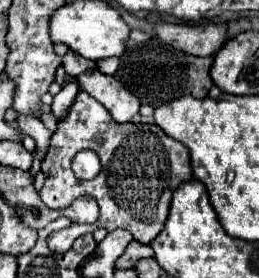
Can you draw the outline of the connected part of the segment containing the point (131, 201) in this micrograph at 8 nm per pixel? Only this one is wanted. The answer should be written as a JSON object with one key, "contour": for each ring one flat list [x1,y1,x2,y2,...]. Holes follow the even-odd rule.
{"contour":[[79,93,67,117,59,121,59,127,51,137,51,147,41,163,41,171,45,173,45,185,39,195,51,209,63,209,71,205,79,195,93,197,99,205,99,219,91,225,73,223,67,229,51,233,47,237,47,245,53,253,63,253,71,249,73,241,79,235,91,233,99,227,107,231,127,229,139,243,151,243,163,231,173,191,181,183,189,181,193,175,189,149,183,143,165,135,157,125,147,125,143,131,143,139,131,139,137,131,139,127,133,123,115,123,107,109,91,99,87,93],[95,135,103,137,101,145,93,141],[83,149,95,151,101,159,101,171,91,181,81,181,71,171,73,157]]}

